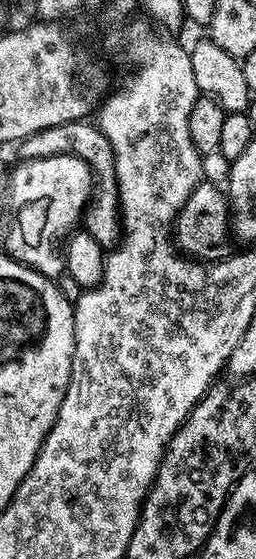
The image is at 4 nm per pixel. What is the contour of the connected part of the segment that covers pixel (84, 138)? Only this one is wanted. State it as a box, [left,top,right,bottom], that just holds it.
[19,120,121,247]

